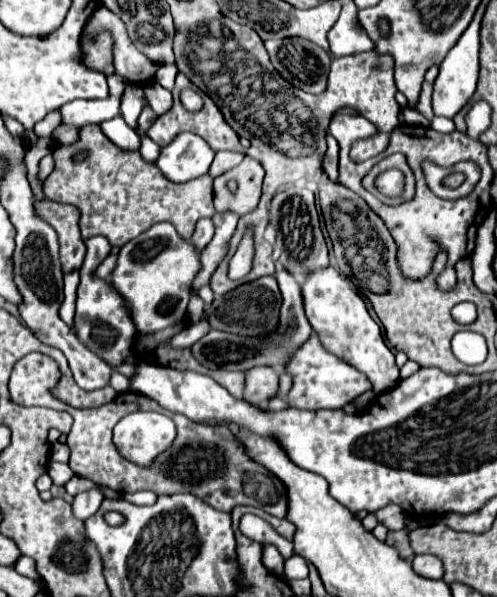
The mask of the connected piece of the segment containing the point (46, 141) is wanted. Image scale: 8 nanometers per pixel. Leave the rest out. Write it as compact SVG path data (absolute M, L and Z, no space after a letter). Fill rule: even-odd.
M38 137L37 143L27 150L25 164L27 167L27 177L30 183L35 200L44 198L42 185L37 179L38 165L40 160L52 150L52 140L50 137Z

